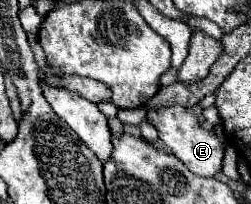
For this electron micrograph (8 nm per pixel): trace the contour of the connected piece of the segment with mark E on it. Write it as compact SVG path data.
M167 106L165 110L147 110L147 118L157 128L161 142L175 154L193 174L199 176L215 176L221 172L225 142L215 134L215 130L201 128L199 120L183 106Z

